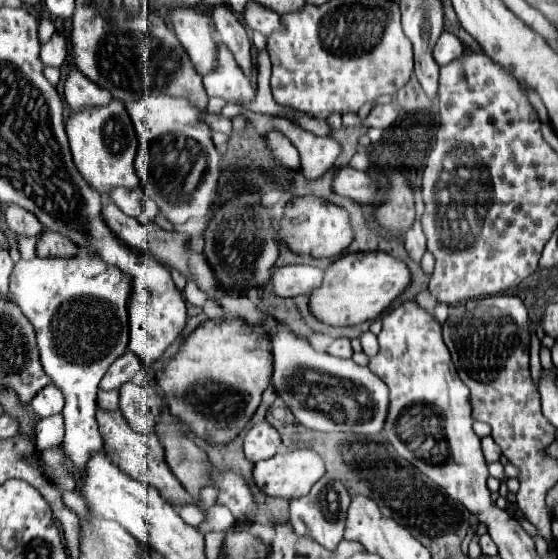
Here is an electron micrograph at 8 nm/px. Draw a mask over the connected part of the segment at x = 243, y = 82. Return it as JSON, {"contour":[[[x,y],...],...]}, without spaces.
{"contour":[[[219,44],[219,70],[205,74],[203,84],[209,96],[223,98],[231,104],[249,104],[255,100],[255,88],[223,44]]]}

